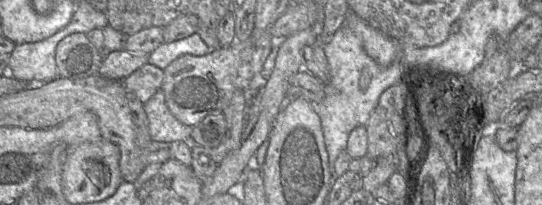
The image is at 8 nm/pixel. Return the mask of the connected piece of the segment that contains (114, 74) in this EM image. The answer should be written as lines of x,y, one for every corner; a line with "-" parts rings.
127,50
105,54
99,74
105,78
122,82
133,72
148,63
149,54
131,53

